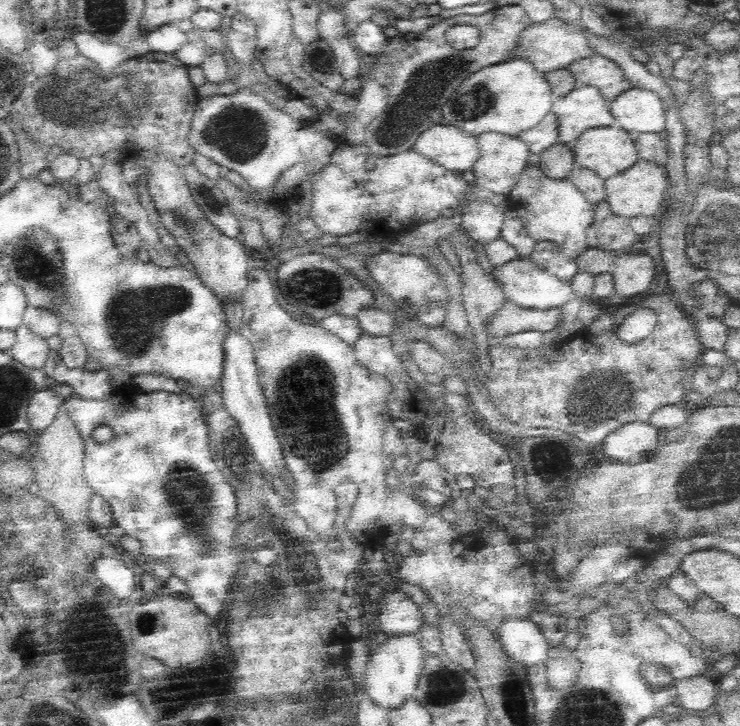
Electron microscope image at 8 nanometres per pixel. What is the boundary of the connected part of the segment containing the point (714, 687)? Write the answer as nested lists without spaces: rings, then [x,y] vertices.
[[[696,675],[674,682],[676,701],[684,710],[707,710],[713,708],[719,691],[718,683],[704,675]]]

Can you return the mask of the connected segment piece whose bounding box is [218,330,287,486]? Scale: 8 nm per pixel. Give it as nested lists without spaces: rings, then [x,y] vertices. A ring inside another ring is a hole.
[[[230,330],[224,340],[224,368],[218,390],[222,390],[223,406],[240,427],[249,450],[256,462],[261,466],[266,477],[272,479],[275,484],[280,485],[278,476],[286,472],[287,466],[279,437],[276,434],[274,425],[269,414],[268,401],[260,387],[258,370],[254,360],[254,350],[248,344],[246,337],[240,331]],[[274,476],[274,478],[272,478]]]

